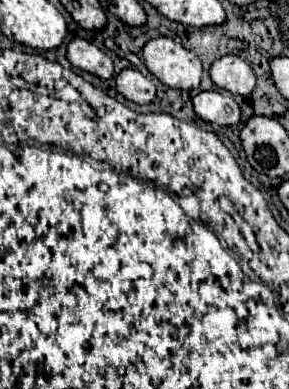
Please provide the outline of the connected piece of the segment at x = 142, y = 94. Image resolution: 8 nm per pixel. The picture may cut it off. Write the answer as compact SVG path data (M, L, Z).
M122 70L116 76L116 90L136 104L150 104L156 98L156 86L138 70Z

